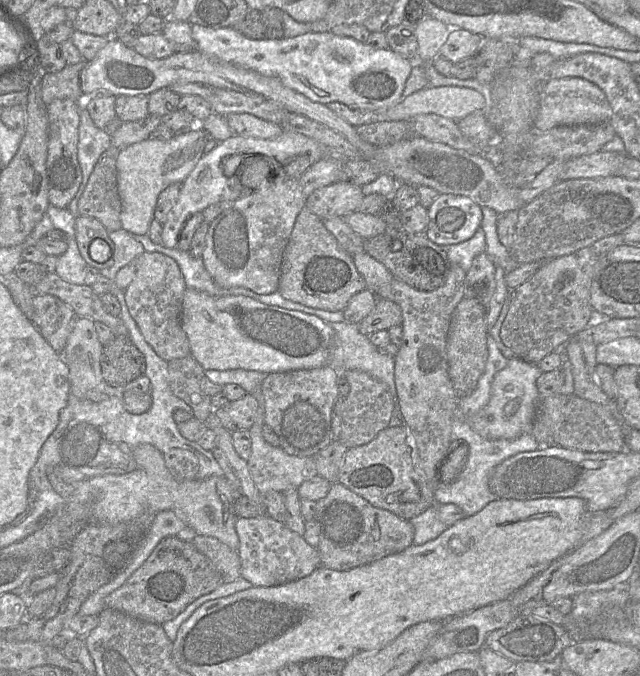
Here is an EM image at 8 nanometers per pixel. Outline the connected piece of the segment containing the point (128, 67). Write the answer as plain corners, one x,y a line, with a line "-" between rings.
111,36
107,44
100,51
98,51
95,57
86,62
85,67
80,74
80,87
85,96
96,90
105,90
116,97
120,95
148,96
159,89
170,88
174,84
189,82
205,83
217,88
225,88
233,91
243,92
247,95
261,95
266,99
279,103
289,112
307,116
316,122
326,125
333,131
340,133
351,144
361,151
361,153
365,156
364,158
371,158
375,155
376,147
362,140
356,131
356,127
335,114
326,104
310,100
305,95
285,86
278,78
265,76
256,71
246,69
232,63
224,62
215,56
204,54
198,50
193,50
190,52
175,52
174,54
162,59
149,59
137,53
133,47
127,47
118,39

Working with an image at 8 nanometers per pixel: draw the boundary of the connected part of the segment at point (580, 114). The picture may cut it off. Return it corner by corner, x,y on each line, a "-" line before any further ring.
580,77
550,79
541,89
540,106
533,131
560,125
600,124
609,122
612,109
605,93
594,83

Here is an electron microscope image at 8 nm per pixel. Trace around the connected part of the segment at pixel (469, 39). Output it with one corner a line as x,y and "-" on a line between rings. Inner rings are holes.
451,27
447,40
439,50
439,56
456,63
466,58
473,58
483,43
478,34
458,27

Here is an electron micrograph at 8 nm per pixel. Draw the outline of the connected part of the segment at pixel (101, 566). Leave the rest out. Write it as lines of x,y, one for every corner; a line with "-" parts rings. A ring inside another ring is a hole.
145,513
132,521
115,525
94,523
86,525
70,545
70,563
60,573
52,605
41,617
25,619
16,627
4,631
3,637
9,641
50,644
53,637
66,627
73,616
78,614
82,603
91,594
125,571
146,537
155,515

